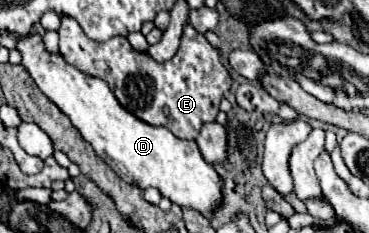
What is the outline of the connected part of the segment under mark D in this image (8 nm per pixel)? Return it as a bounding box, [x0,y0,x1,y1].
[17,34,223,216]

